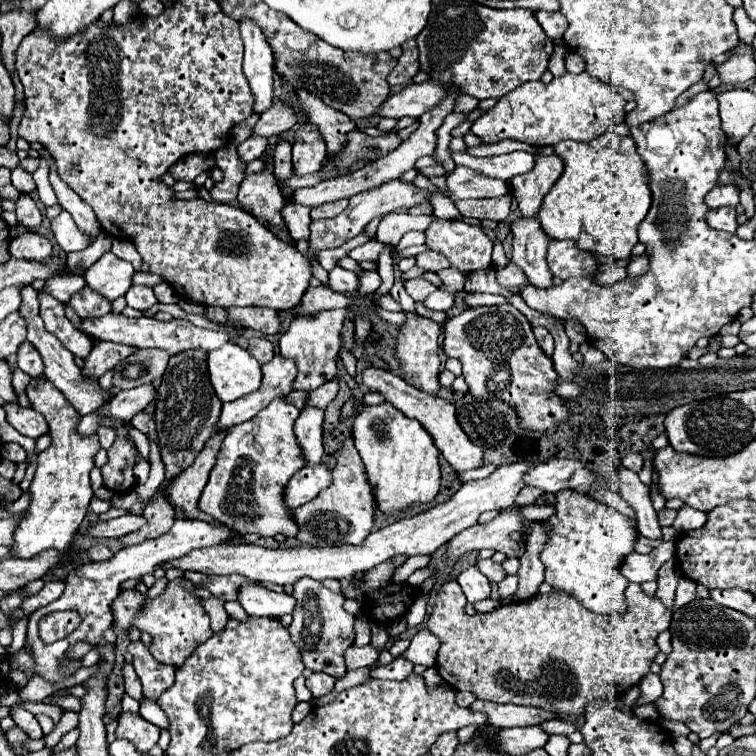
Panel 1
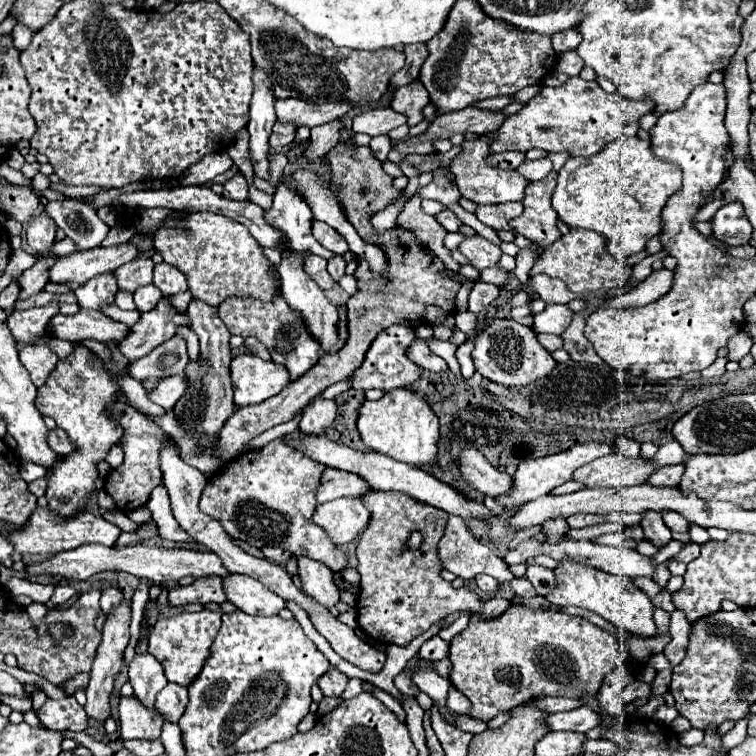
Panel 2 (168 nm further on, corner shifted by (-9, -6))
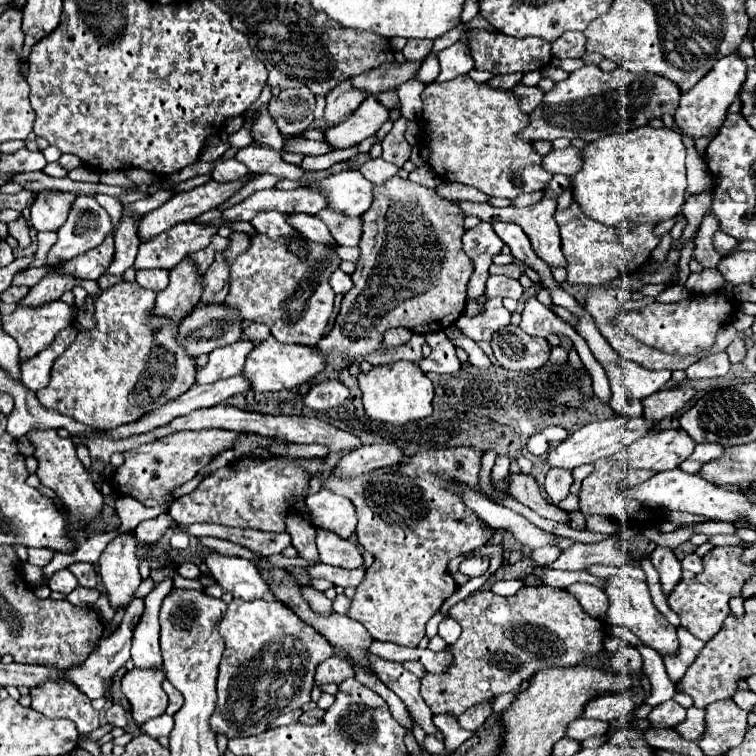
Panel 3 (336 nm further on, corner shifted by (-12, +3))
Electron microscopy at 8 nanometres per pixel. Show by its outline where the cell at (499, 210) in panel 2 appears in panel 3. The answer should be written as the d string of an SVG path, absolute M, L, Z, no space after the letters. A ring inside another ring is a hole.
M542 192L520 194L520 196L516 196L516 198L512 200L512 206L516 206L516 208L522 208L522 206L532 206L532 204L536 204L536 202L540 200L540 196L542 196Z

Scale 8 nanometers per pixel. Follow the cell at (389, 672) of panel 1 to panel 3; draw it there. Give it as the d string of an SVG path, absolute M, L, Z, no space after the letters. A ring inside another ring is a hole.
M438 714L438 716L432 718L432 722L434 722L434 726L438 730L442 730L444 740L446 740L444 744L446 744L448 750L456 750L464 740L468 740L472 736L472 732L462 732L462 728L458 726L458 722L456 722L454 716Z

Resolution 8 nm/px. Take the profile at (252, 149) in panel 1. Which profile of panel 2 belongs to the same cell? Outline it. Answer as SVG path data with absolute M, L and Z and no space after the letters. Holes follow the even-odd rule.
M275 121L271 137L269 137L269 145L271 149L283 149L285 145L291 145L297 133L297 125L285 125L283 121Z

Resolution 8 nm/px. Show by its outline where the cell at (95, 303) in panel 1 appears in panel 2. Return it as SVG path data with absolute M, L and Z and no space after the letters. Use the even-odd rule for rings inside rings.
M103 273L101 277L93 277L85 285L75 289L77 301L85 309L99 309L105 303L113 303L117 293L117 279L113 273Z

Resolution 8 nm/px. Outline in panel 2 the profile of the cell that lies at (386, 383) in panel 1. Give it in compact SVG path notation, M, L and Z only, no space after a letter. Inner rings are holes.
M465 449L459 455L459 463L463 479L485 495L497 497L513 489L513 477L495 469L477 449Z

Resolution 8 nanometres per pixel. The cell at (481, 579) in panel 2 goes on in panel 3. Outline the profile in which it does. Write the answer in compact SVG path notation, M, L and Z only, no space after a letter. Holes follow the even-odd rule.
M472 558L472 560L464 560L460 564L460 572L468 574L468 576L482 576L488 570L488 560L486 558Z

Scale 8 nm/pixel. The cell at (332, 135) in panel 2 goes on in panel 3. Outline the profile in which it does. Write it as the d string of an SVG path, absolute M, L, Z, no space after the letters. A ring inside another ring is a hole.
M346 80L346 84L338 84L332 92L326 94L326 112L324 112L324 120L328 126L336 126L338 122L342 122L344 118L350 116L350 112L360 106L360 102L366 98L366 92L356 92L350 84L350 80Z

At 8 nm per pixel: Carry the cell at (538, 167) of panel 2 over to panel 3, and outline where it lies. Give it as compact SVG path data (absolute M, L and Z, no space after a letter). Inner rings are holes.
M568 146L564 150L552 150L542 158L542 168L550 174L574 176L576 168L580 168L580 148Z

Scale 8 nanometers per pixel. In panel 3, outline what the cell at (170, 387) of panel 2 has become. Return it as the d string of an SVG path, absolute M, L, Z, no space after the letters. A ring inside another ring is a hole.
M238 340L230 346L222 346L216 348L214 352L210 352L208 364L206 366L196 366L196 386L202 384L210 384L222 378L230 378L236 376L240 372L240 368L244 366L246 354L254 348L254 344L250 340Z

